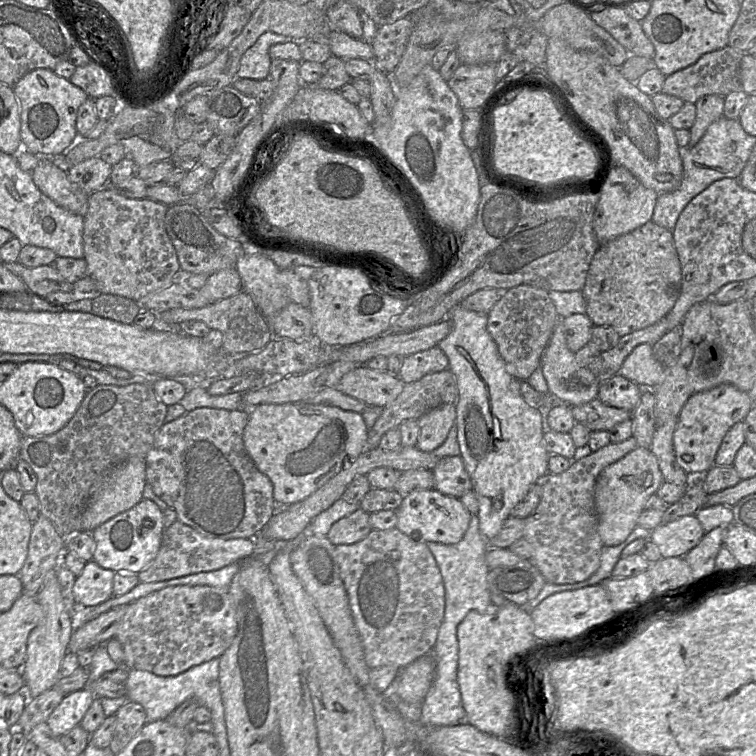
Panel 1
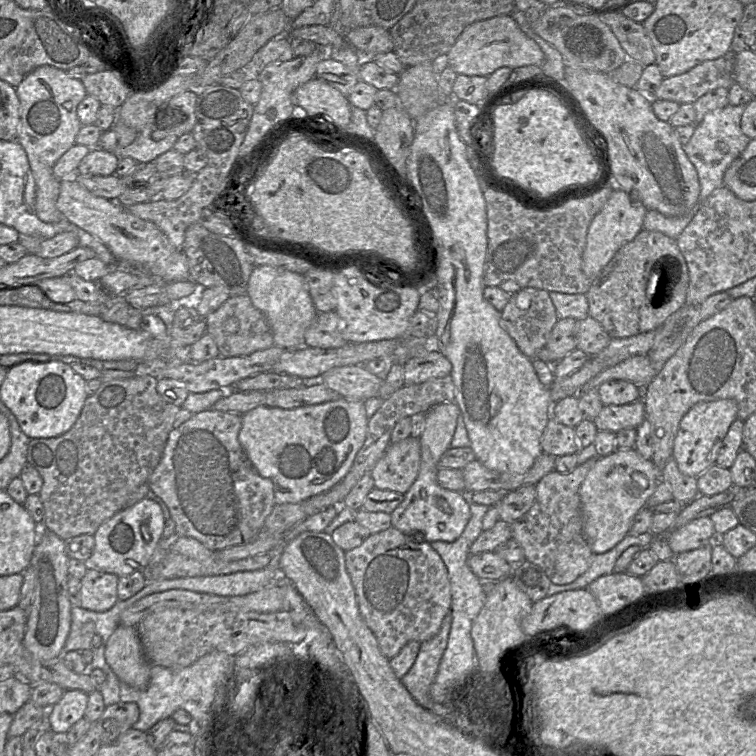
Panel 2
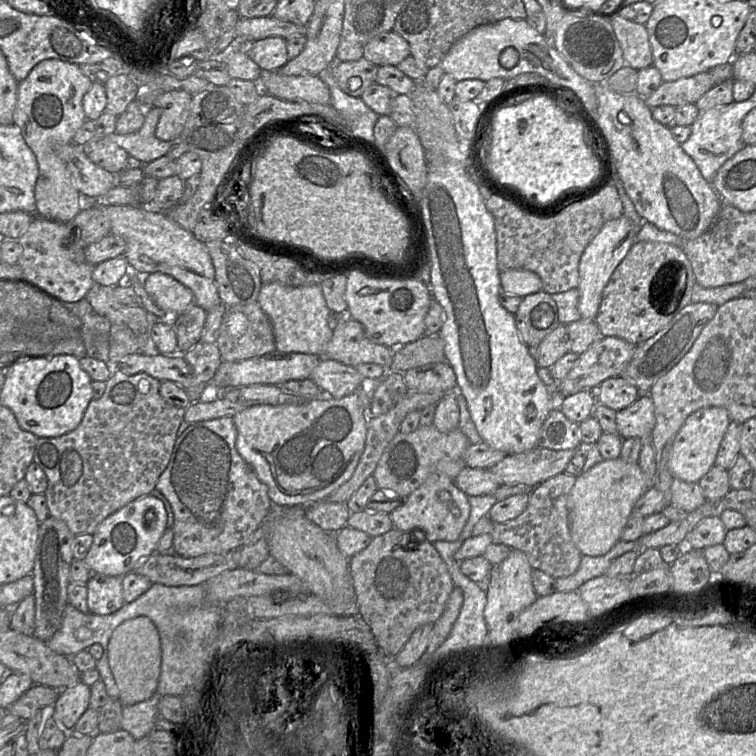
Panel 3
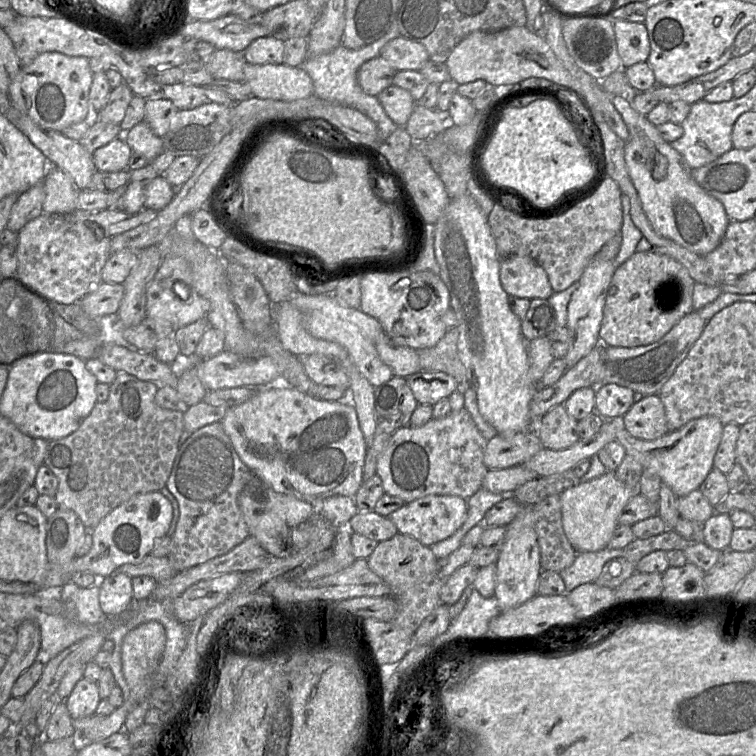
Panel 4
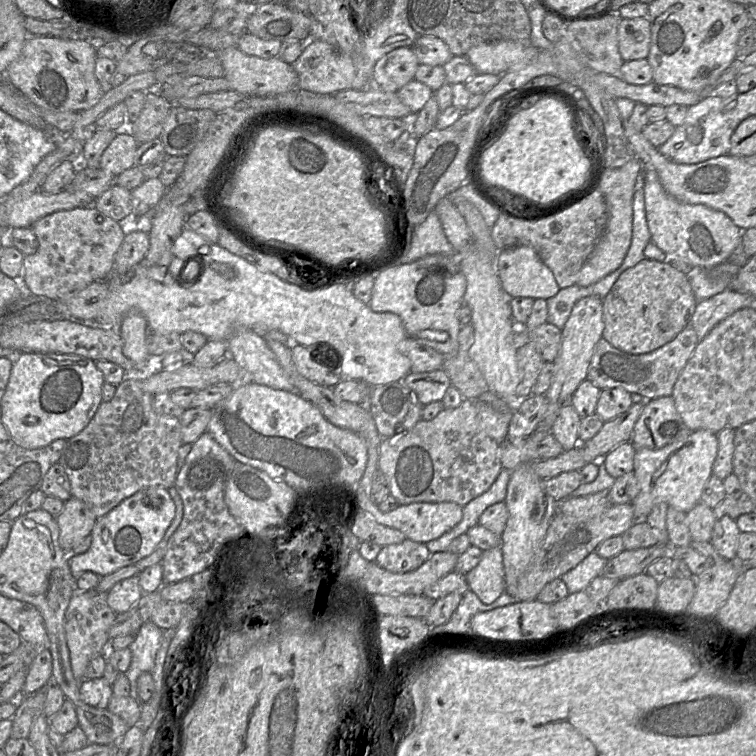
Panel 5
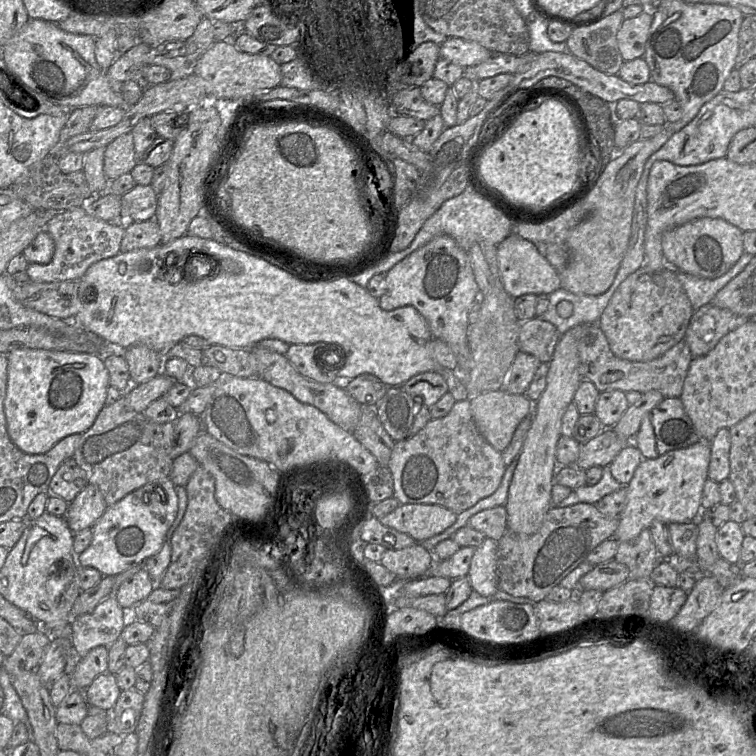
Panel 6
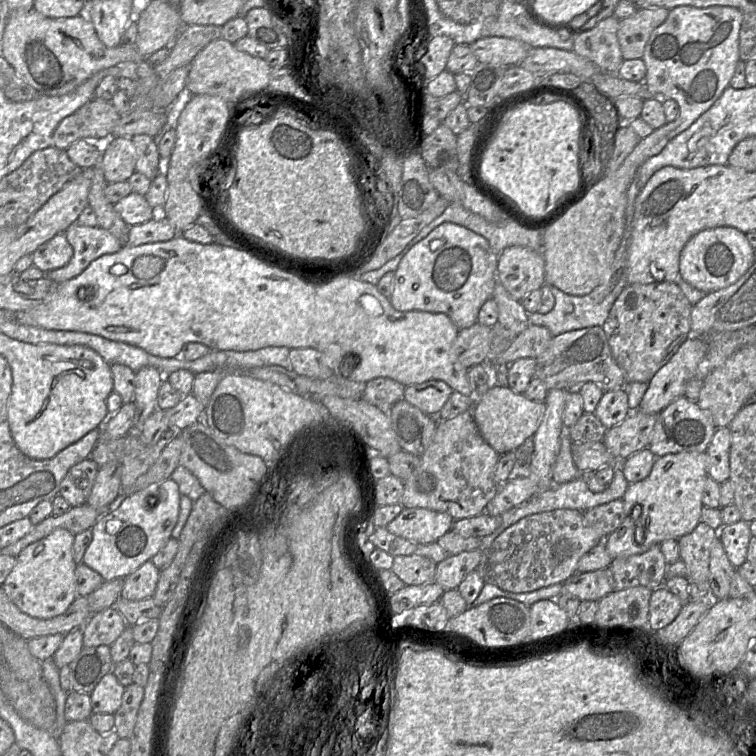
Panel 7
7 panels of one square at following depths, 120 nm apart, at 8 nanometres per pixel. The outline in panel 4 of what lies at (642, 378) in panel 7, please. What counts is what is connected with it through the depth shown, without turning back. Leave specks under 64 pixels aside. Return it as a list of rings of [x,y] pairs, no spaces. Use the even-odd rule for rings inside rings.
[[[650,251],[635,252],[615,270],[608,287],[599,330],[601,343],[633,348],[658,341],[685,315],[694,311],[695,283],[688,270],[670,256]],[[675,286],[681,286],[680,295]],[[669,308],[674,311],[669,312]]]

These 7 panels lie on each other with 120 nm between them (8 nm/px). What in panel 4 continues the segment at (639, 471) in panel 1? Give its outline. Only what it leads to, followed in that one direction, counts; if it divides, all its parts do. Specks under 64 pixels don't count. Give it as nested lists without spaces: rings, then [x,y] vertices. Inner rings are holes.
[[[613,471],[588,482],[580,482],[560,494],[564,533],[577,553],[595,552],[607,547],[623,508],[637,492],[622,483]]]

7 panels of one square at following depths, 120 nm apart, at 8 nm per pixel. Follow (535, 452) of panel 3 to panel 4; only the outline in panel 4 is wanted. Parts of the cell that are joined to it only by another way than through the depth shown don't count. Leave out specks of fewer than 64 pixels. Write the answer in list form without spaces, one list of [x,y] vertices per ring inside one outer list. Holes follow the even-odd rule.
[[[622,416],[605,420],[598,433],[590,439],[580,439],[574,445],[562,450],[543,448],[522,465],[540,477],[572,470],[580,461],[591,459],[606,444],[616,440],[616,433],[620,429],[626,429]]]

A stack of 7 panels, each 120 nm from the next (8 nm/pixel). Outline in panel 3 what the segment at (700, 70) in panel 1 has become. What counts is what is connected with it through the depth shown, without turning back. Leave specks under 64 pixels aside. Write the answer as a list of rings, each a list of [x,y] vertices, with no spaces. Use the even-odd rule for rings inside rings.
[[[703,71],[675,81],[663,81],[653,93],[644,97],[644,101],[650,108],[660,105],[678,107],[688,103],[696,103],[713,86],[711,72]]]

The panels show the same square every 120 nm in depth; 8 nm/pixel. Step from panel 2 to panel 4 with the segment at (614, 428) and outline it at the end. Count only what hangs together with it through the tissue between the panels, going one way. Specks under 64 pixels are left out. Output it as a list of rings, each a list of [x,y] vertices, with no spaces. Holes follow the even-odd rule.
[[[647,395],[623,415],[626,430],[635,438],[655,440],[669,432],[664,405],[658,395]]]

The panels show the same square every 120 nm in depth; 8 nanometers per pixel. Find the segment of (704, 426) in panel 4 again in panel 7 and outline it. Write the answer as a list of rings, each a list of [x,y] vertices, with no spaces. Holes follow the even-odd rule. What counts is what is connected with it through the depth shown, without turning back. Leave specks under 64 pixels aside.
[[[679,452],[657,458],[647,478],[628,485],[622,498],[625,517],[619,527],[605,537],[604,545],[613,559],[642,554],[653,545],[690,534],[701,522],[702,496],[707,479],[707,454],[705,452]]]

